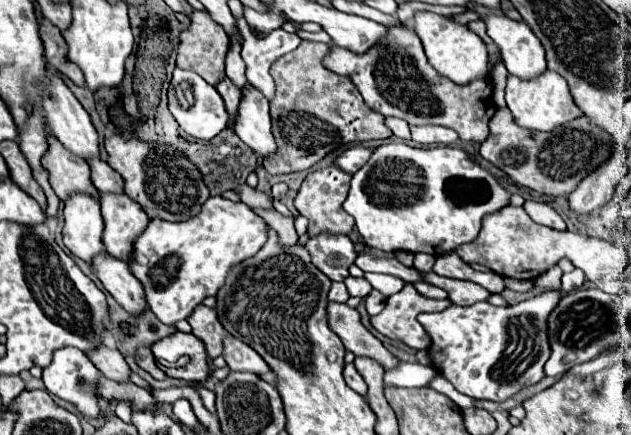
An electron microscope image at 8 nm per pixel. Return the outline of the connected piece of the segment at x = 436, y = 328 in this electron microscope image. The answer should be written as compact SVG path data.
M580 269L562 275L560 291L544 291L538 297L518 305L494 307L488 301L470 307L450 305L440 313L422 313L418 321L432 337L430 357L438 373L442 373L460 393L472 399L506 401L524 387L536 385L544 377L544 363L550 357L546 335L546 319L564 293L580 289L586 277Z

